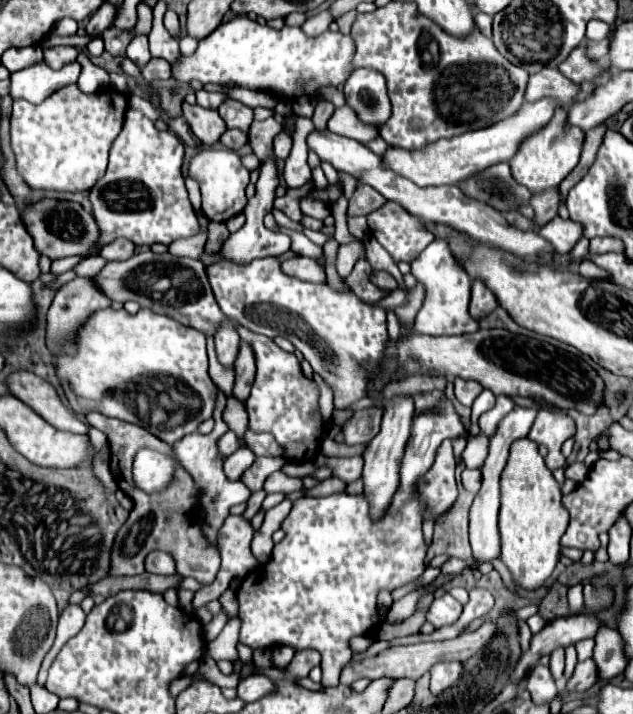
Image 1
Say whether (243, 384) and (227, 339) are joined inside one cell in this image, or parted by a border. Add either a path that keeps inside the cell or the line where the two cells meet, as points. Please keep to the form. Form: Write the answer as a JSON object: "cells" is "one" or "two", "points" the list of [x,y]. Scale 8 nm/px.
{"cells":"two","points":[[233,367],[234,363],[236,362],[241,343]]}

